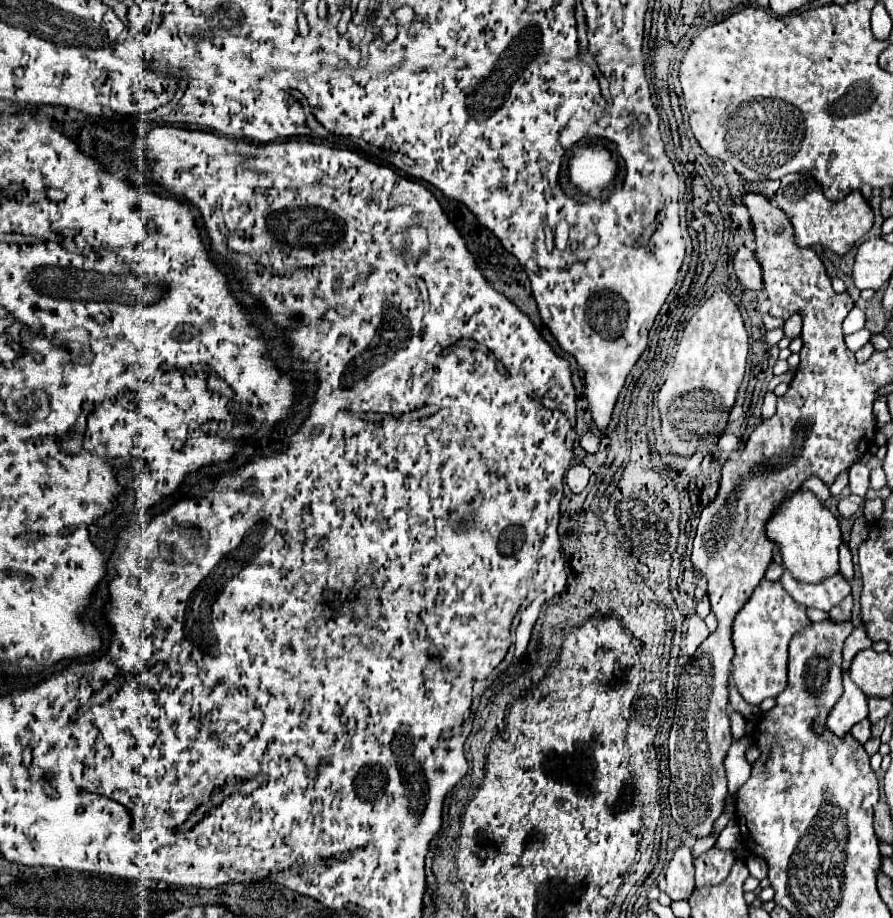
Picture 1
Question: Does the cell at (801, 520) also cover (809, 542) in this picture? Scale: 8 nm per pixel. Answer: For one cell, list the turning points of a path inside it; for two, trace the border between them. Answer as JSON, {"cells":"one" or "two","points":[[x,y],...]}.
{"cells":"one","points":[[801,533]]}

